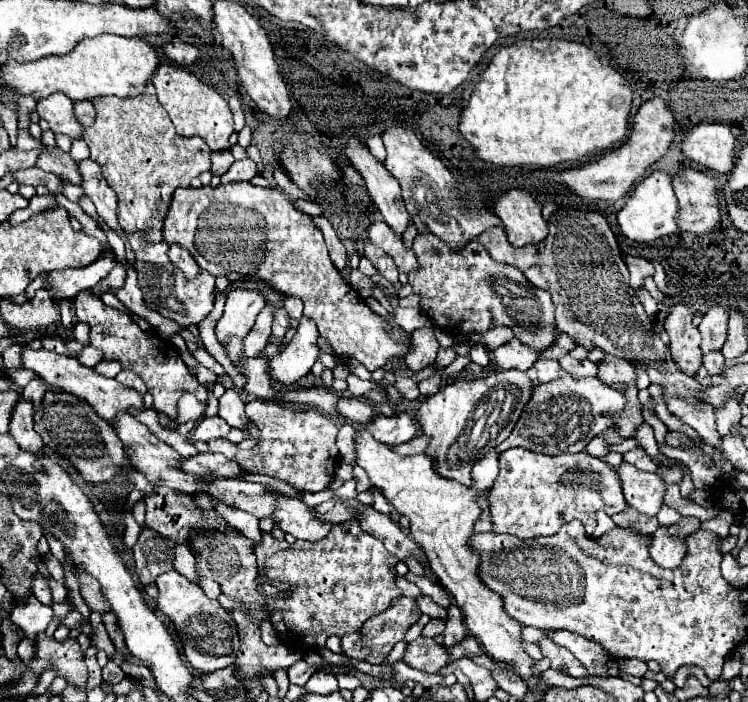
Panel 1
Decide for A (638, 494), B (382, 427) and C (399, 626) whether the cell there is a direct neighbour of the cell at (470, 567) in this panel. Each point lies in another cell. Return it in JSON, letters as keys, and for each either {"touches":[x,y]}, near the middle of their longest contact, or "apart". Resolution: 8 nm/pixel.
{"A":"apart","B":{"touches":[375,439]},"C":"apart"}

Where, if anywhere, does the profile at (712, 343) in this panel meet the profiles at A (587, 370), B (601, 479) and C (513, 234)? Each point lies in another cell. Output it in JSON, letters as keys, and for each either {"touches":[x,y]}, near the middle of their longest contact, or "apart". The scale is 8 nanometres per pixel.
{"A":"apart","B":"apart","C":"apart"}

